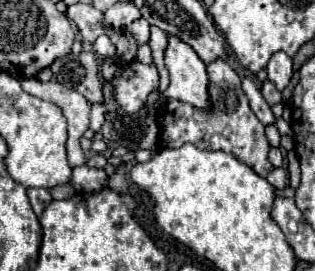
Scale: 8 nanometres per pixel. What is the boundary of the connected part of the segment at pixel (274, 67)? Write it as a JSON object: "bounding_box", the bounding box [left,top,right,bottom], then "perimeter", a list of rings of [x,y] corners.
{"bounding_box":[267,51,293,91],"perimeter":[[[283,51],[275,53],[271,57],[271,61],[267,63],[267,73],[269,73],[269,81],[275,83],[275,87],[279,91],[283,91],[287,85],[289,85],[289,79],[293,75],[293,63],[291,63],[291,57]]]}

